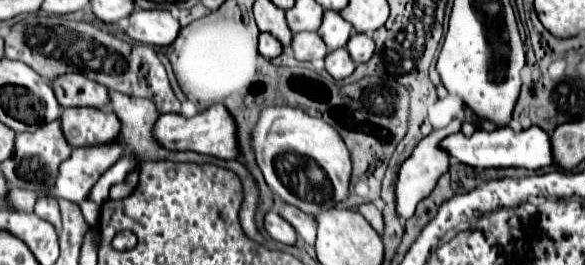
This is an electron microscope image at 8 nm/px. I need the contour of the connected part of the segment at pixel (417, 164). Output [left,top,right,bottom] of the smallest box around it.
[396,118,462,222]

